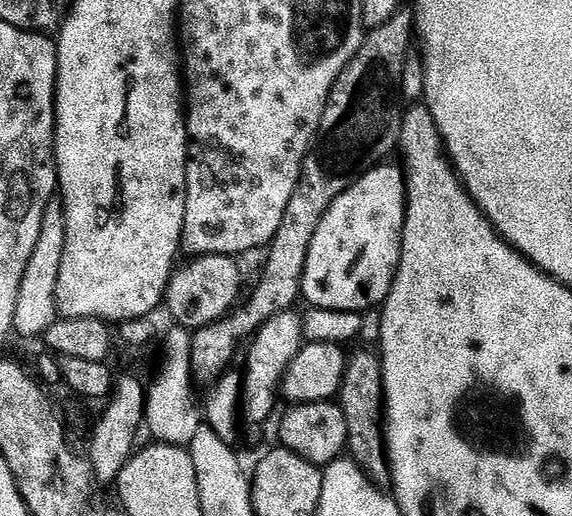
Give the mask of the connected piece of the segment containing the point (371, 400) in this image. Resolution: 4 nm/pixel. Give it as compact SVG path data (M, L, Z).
M376 351L348 353L339 403L343 410L343 418L347 418L348 455L360 466L371 483L378 486L388 485L390 478L387 456L383 451L383 436L379 431L379 413L383 408L381 358Z

